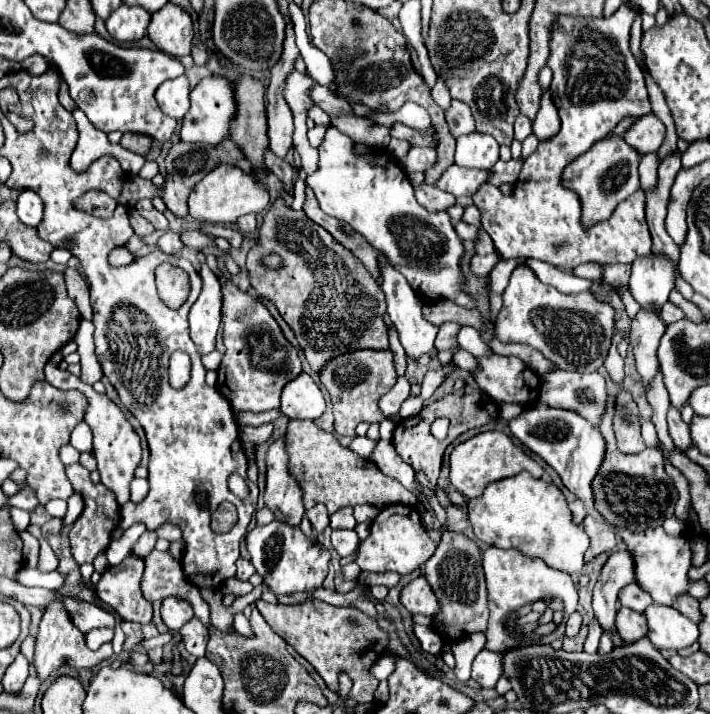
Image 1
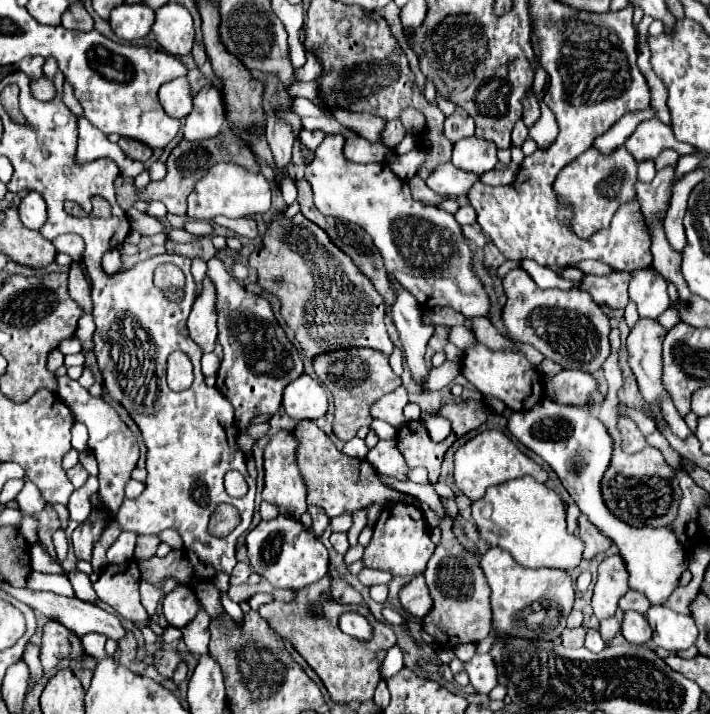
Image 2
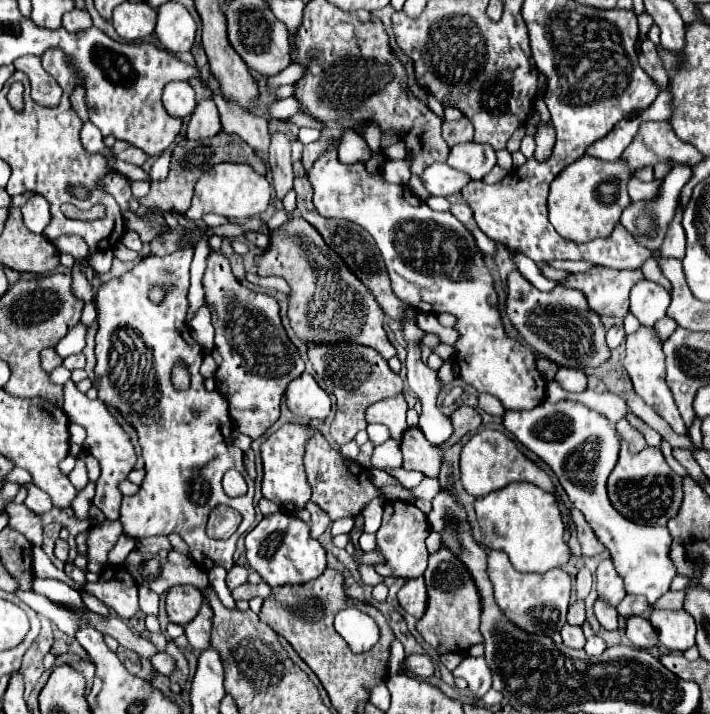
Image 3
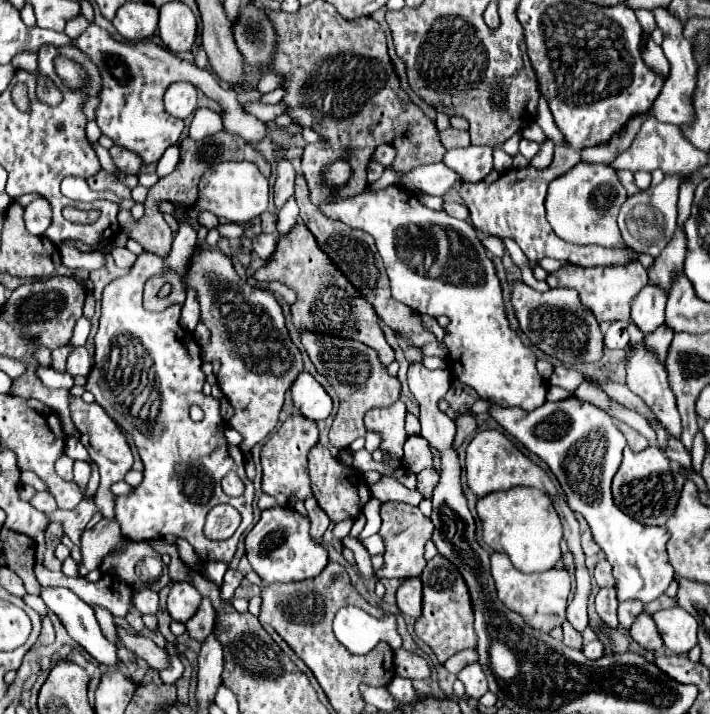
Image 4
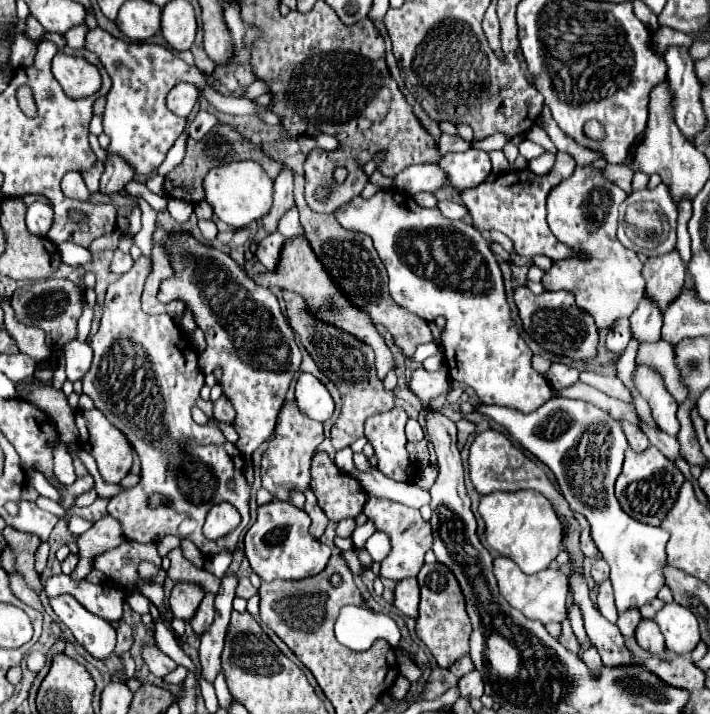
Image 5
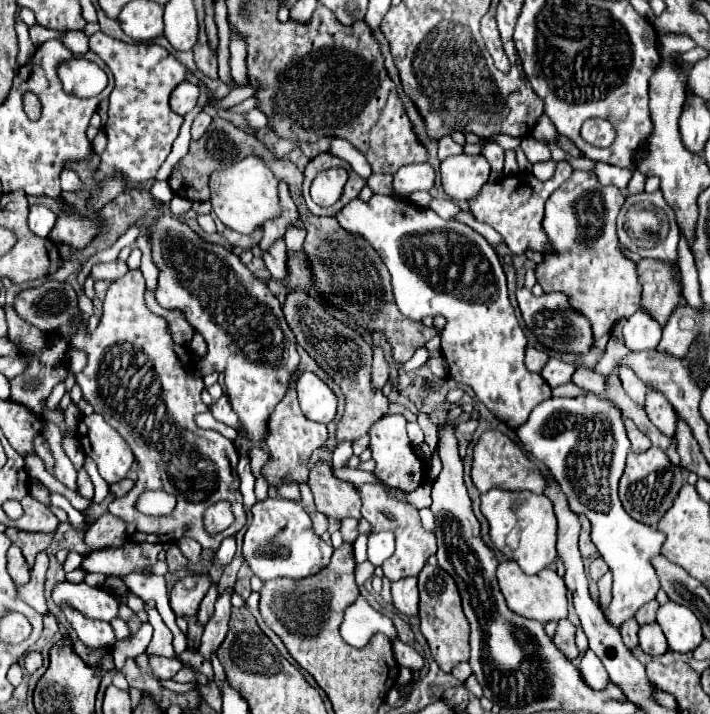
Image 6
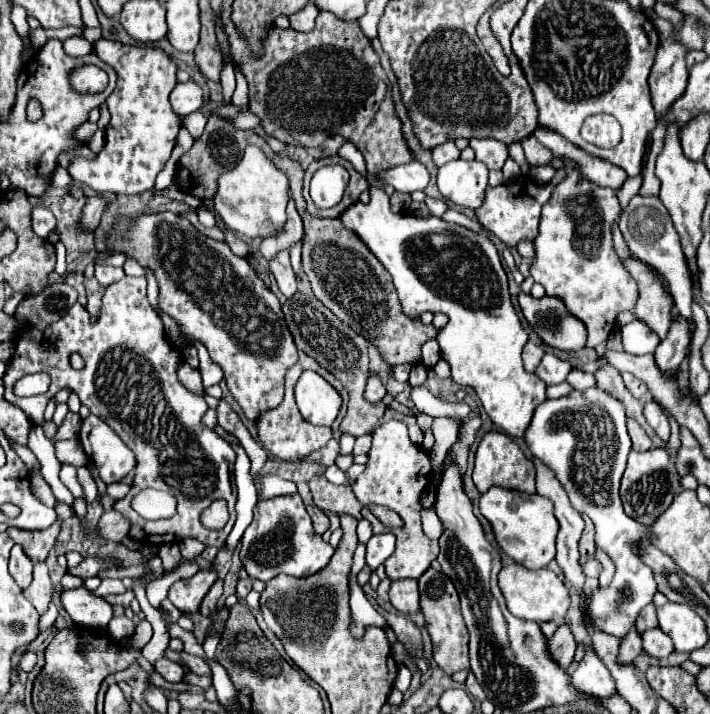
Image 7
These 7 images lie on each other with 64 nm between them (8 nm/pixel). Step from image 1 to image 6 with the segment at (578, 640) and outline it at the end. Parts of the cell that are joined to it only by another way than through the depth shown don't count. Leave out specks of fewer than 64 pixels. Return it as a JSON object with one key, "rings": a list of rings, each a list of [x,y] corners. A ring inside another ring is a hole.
{"rings":[[[560,620],[558,622],[558,630],[556,630],[556,634],[554,634],[554,642],[556,642],[556,646],[570,658],[576,658],[580,652],[578,652],[578,648],[576,648],[576,642],[574,642],[574,624],[570,622],[570,620]]]}

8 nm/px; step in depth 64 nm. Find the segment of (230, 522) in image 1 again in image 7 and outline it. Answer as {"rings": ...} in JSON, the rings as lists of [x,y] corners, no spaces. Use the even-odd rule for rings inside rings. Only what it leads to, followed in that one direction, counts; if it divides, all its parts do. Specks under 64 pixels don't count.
{"rings":[[[216,500],[210,504],[210,508],[206,508],[200,516],[202,524],[210,530],[218,530],[218,528],[224,528],[226,522],[228,522],[230,514],[228,514],[228,508],[226,508],[226,500]]]}

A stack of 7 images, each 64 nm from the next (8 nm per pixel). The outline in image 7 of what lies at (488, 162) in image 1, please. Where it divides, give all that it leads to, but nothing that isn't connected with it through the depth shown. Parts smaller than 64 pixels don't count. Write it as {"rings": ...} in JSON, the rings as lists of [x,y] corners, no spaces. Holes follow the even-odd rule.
{"rings":[[[452,160],[438,170],[438,190],[458,206],[476,210],[484,200],[488,168],[478,160]]]}

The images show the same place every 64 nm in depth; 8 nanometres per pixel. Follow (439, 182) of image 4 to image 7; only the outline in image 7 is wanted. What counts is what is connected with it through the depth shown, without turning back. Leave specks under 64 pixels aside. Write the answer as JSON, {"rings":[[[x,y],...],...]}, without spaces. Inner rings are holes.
{"rings":[[[414,160],[414,162],[408,162],[408,164],[402,164],[402,166],[396,166],[396,168],[390,168],[388,172],[380,172],[378,174],[386,184],[394,186],[394,190],[398,192],[414,192],[414,190],[424,190],[430,182],[430,172],[428,168]]]}

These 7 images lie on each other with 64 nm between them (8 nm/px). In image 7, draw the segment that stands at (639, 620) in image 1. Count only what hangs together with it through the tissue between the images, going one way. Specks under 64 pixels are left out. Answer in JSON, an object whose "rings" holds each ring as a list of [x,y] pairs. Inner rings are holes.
{"rings":[[[660,628],[646,630],[642,634],[642,646],[644,646],[644,652],[654,658],[666,658],[674,650],[672,640]]]}

